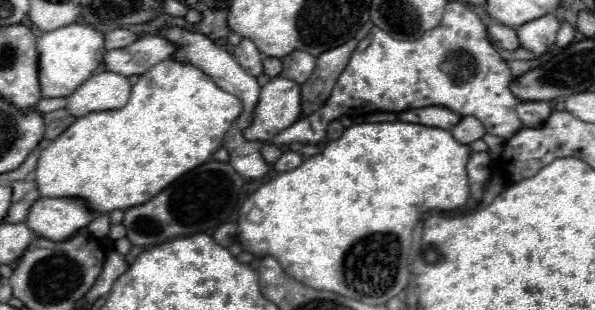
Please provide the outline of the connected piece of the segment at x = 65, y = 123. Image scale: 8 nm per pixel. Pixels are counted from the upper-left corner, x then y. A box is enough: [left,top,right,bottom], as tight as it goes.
[44,108,76,140]

